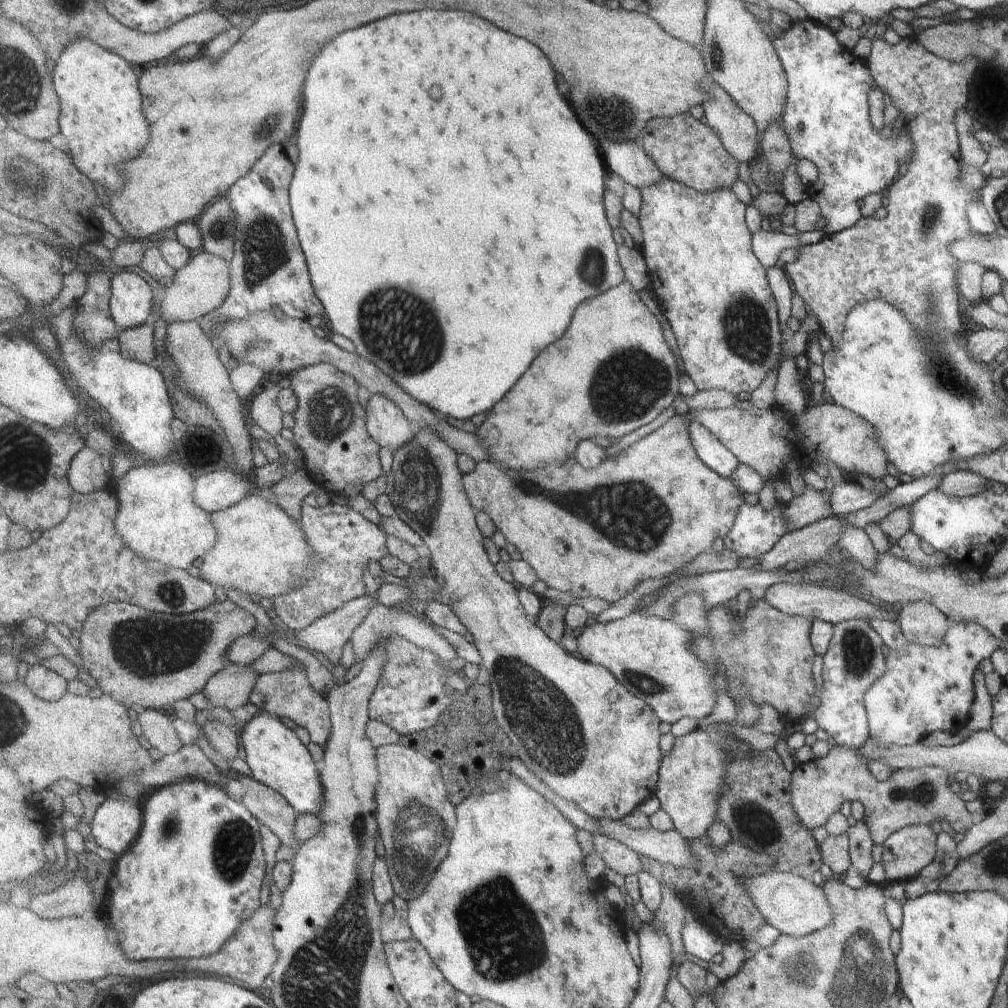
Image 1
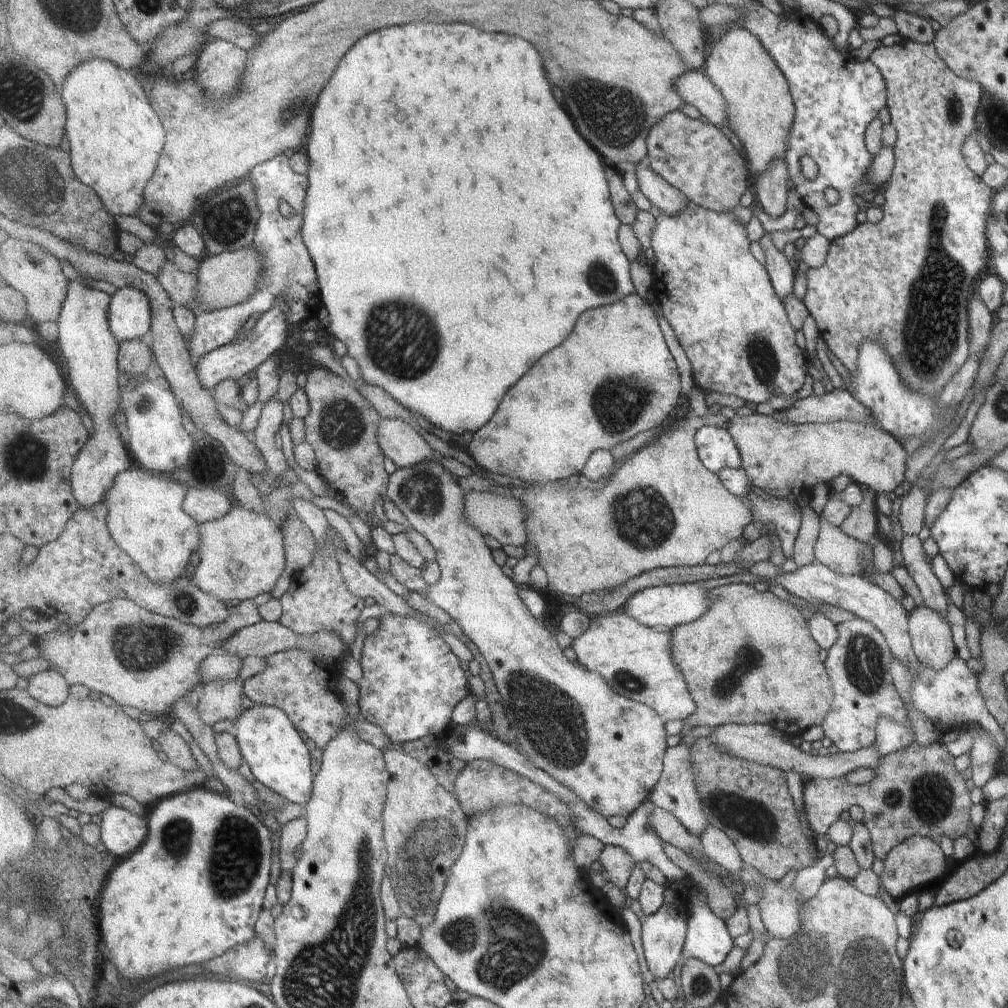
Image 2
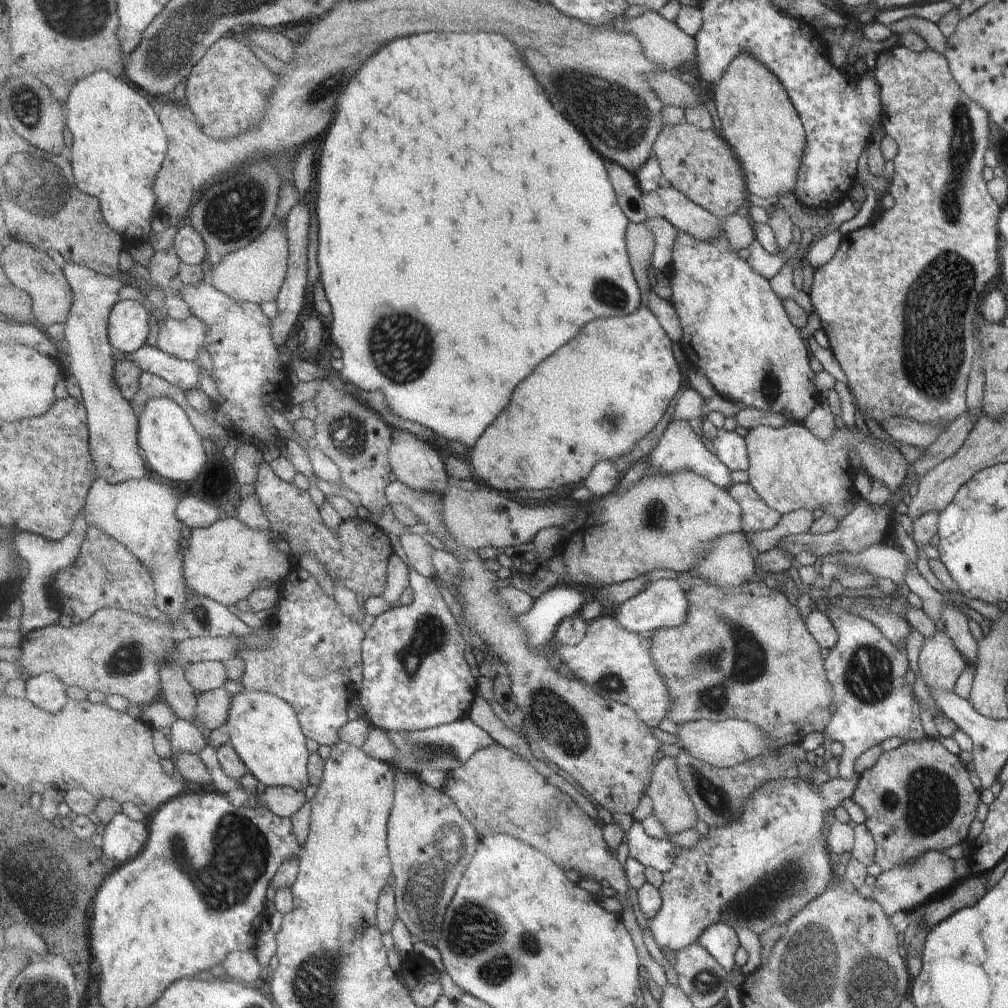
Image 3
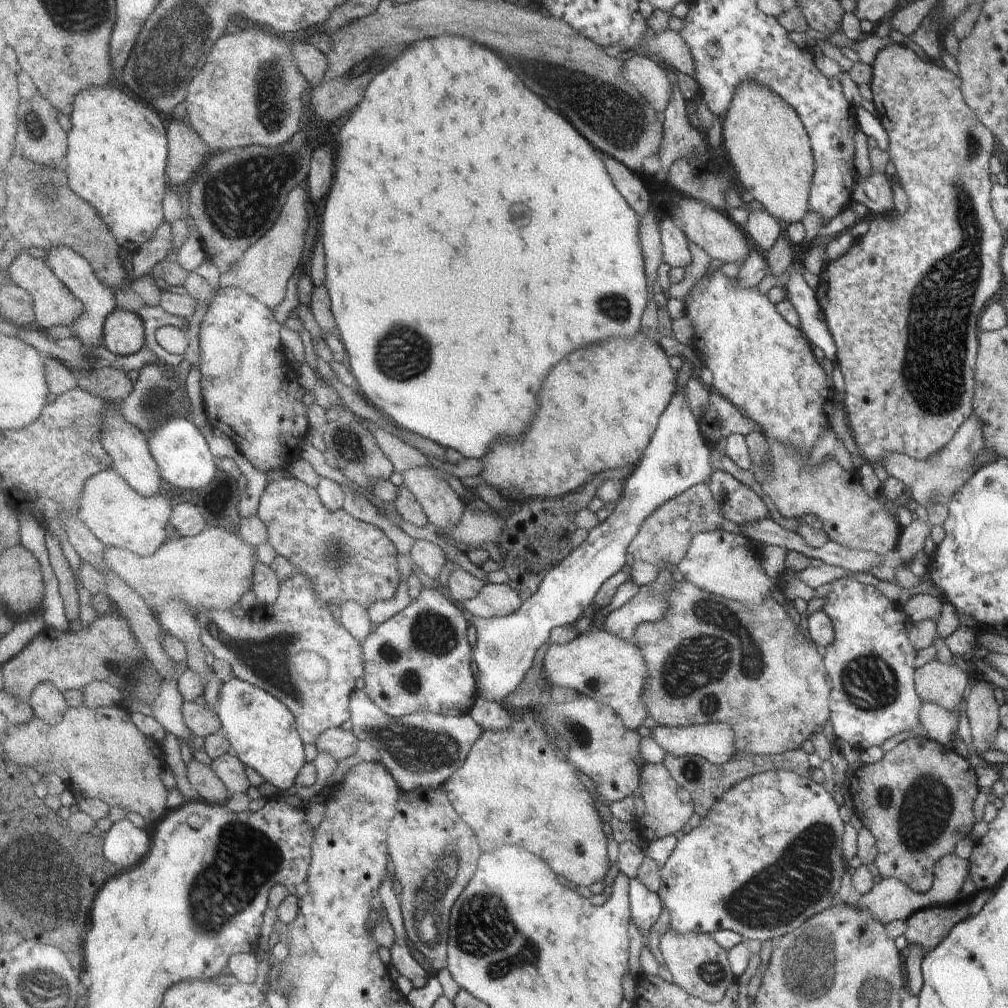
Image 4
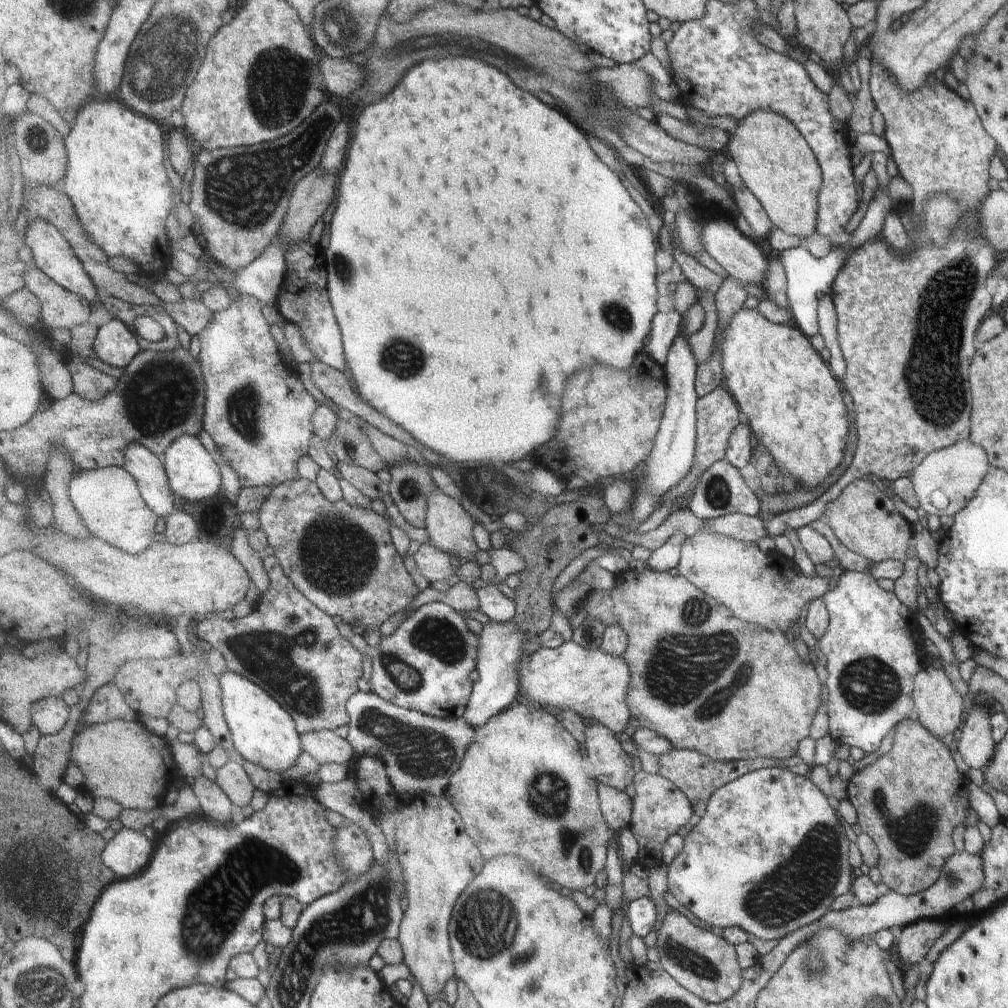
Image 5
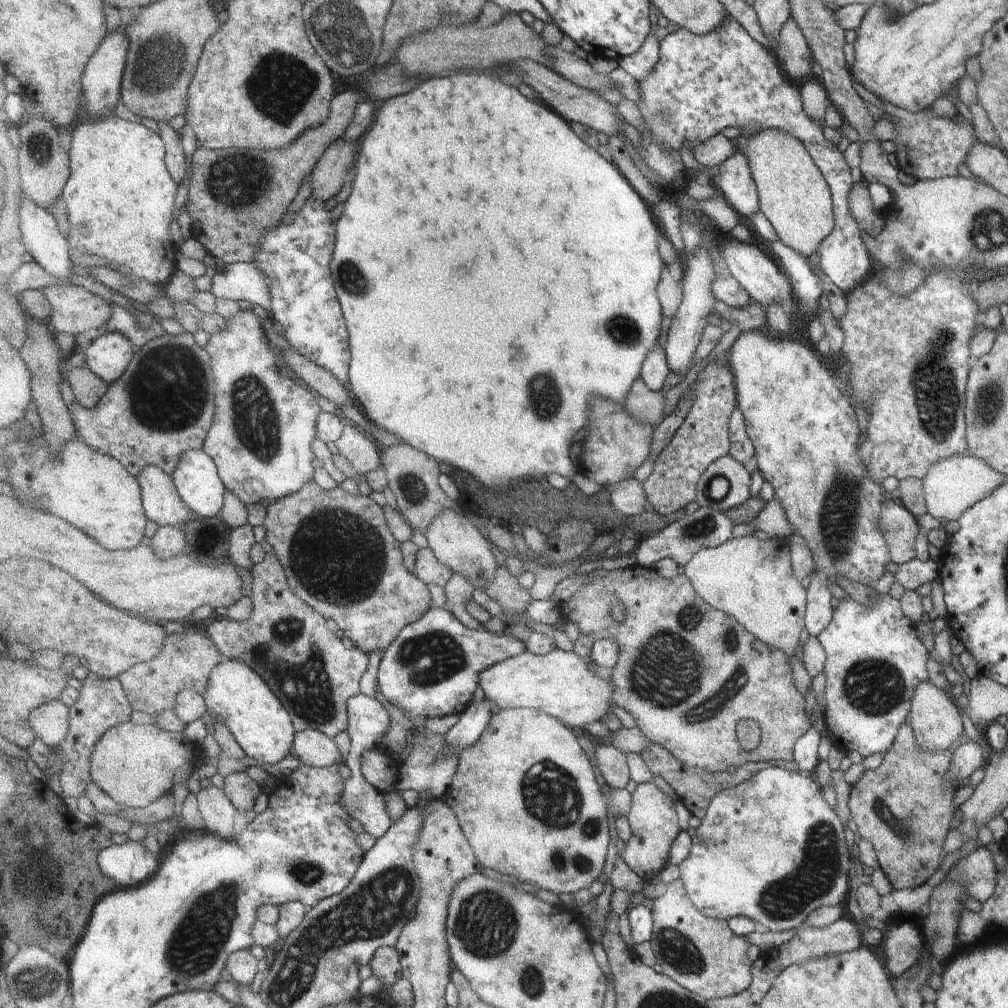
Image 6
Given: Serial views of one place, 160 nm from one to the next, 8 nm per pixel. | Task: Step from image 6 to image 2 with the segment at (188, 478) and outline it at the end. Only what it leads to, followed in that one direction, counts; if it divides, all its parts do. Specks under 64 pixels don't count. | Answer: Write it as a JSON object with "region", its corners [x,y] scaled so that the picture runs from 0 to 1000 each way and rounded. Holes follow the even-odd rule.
{"region":[[[121,370],[118,374],[121,385],[120,408],[125,412],[131,452],[141,464],[148,467],[168,468],[186,462],[193,438],[180,417],[179,400],[172,389],[171,381],[163,374],[151,379],[145,377],[134,383]]]}

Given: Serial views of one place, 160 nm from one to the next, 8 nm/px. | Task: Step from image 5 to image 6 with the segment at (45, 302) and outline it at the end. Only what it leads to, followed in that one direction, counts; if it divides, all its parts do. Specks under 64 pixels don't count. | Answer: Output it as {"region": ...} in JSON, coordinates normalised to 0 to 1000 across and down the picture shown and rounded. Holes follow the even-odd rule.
{"region":[[[51,283],[42,288],[52,302],[48,320],[57,329],[76,333],[85,327],[100,328],[111,314],[111,304],[103,296],[74,283]]]}

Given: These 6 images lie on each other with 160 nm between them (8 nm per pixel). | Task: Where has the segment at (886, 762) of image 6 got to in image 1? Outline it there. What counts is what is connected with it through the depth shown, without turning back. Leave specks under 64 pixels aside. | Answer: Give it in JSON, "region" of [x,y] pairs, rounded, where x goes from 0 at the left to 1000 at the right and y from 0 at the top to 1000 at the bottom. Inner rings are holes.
{"region":[[[826,740],[822,742],[818,751],[807,754],[806,758],[789,757],[788,763],[784,767],[784,799],[796,818],[805,824],[808,821],[816,820],[819,813],[822,813],[826,807],[831,806],[834,796],[838,796],[838,794],[853,796],[857,802],[855,814],[860,818],[866,837],[874,838],[883,827],[893,821],[912,817],[922,819],[925,813],[938,813],[947,826],[957,827],[966,817],[952,789],[944,787],[941,783],[939,769],[938,764],[935,762],[915,760],[911,763],[888,763],[877,775],[869,775],[861,765],[860,758],[856,756],[853,749],[849,748],[849,743]]]}

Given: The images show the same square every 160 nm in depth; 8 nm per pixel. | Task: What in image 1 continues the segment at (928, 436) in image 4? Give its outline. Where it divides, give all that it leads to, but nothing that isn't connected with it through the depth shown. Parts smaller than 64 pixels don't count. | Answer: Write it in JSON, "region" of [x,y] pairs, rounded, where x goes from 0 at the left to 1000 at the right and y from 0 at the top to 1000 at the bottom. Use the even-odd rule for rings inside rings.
{"region":[[[895,38],[891,43],[882,45],[876,39],[864,40],[863,52],[860,58],[857,60],[864,72],[864,77],[867,79],[868,85],[876,93],[880,93],[880,97],[884,99],[883,103],[894,115],[895,121],[895,133],[901,136],[901,141],[905,145],[905,152],[902,154],[899,161],[900,170],[898,173],[893,174],[890,179],[883,181],[883,184],[878,187],[877,189],[877,203],[879,207],[879,214],[875,217],[866,217],[854,215],[850,220],[843,224],[841,227],[829,230],[828,232],[818,233],[813,240],[806,243],[799,243],[793,245],[792,255],[789,260],[778,262],[776,267],[783,277],[786,288],[791,290],[793,296],[797,298],[799,304],[805,307],[805,311],[809,313],[809,317],[812,321],[813,331],[818,331],[824,339],[824,345],[828,346],[833,338],[836,326],[837,317],[840,311],[842,311],[850,303],[854,303],[859,299],[865,299],[866,297],[876,298],[882,301],[882,304],[894,309],[902,321],[909,326],[909,329],[920,338],[936,338],[940,333],[951,331],[951,325],[953,325],[953,317],[951,317],[951,304],[949,303],[949,286],[946,277],[948,269],[948,256],[940,249],[940,241],[944,241],[947,237],[956,237],[961,231],[962,227],[957,207],[960,200],[970,198],[970,189],[966,189],[962,185],[954,182],[952,178],[952,151],[950,146],[950,137],[948,134],[948,127],[946,124],[947,113],[951,110],[957,109],[957,103],[959,103],[959,83],[963,79],[963,75],[967,71],[967,59],[965,57],[959,57],[951,63],[941,62],[938,59],[933,59],[927,54],[921,53],[908,38]]]}

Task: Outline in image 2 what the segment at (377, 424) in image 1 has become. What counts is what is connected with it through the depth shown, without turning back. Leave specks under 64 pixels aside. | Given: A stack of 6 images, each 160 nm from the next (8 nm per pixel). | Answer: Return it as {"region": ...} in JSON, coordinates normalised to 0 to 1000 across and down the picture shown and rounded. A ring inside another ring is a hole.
{"region":[[[379,416],[375,438],[381,450],[395,465],[411,463],[436,454],[435,449],[424,440],[414,426],[400,416]]]}

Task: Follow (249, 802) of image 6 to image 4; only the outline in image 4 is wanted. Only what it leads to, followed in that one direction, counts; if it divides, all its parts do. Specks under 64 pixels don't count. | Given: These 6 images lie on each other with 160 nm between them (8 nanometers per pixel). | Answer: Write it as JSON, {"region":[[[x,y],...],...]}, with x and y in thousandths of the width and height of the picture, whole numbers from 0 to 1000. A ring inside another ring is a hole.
{"region":[[[229,747],[221,749],[213,753],[210,758],[210,763],[215,767],[215,770],[223,777],[229,788],[245,787],[250,781],[243,766],[244,758],[236,751],[235,748]]]}

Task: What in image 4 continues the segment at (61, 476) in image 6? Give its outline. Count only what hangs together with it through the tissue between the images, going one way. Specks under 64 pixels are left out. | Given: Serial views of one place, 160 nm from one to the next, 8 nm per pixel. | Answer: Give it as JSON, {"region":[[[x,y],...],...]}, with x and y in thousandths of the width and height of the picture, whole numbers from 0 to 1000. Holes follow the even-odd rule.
{"region":[[[110,463],[93,470],[84,479],[78,512],[90,528],[103,538],[103,542],[118,543],[147,553],[163,540],[166,520],[171,516],[171,506],[168,496],[161,490],[144,493]]]}

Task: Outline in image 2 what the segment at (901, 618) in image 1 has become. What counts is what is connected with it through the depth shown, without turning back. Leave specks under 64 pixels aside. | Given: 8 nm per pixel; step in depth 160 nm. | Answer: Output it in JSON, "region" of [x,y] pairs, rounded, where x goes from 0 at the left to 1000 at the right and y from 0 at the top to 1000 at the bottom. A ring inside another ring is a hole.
{"region":[[[918,601],[901,608],[901,630],[908,653],[919,664],[933,666],[949,652],[941,620]]]}

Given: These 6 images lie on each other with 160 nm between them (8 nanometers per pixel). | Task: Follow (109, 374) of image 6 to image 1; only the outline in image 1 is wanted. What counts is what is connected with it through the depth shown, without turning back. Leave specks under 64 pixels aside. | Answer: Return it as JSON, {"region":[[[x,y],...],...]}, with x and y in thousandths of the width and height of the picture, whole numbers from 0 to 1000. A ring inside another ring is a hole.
{"region":[[[121,269],[111,274],[111,314],[120,326],[133,326],[149,320],[152,313],[152,288],[138,272]]]}

